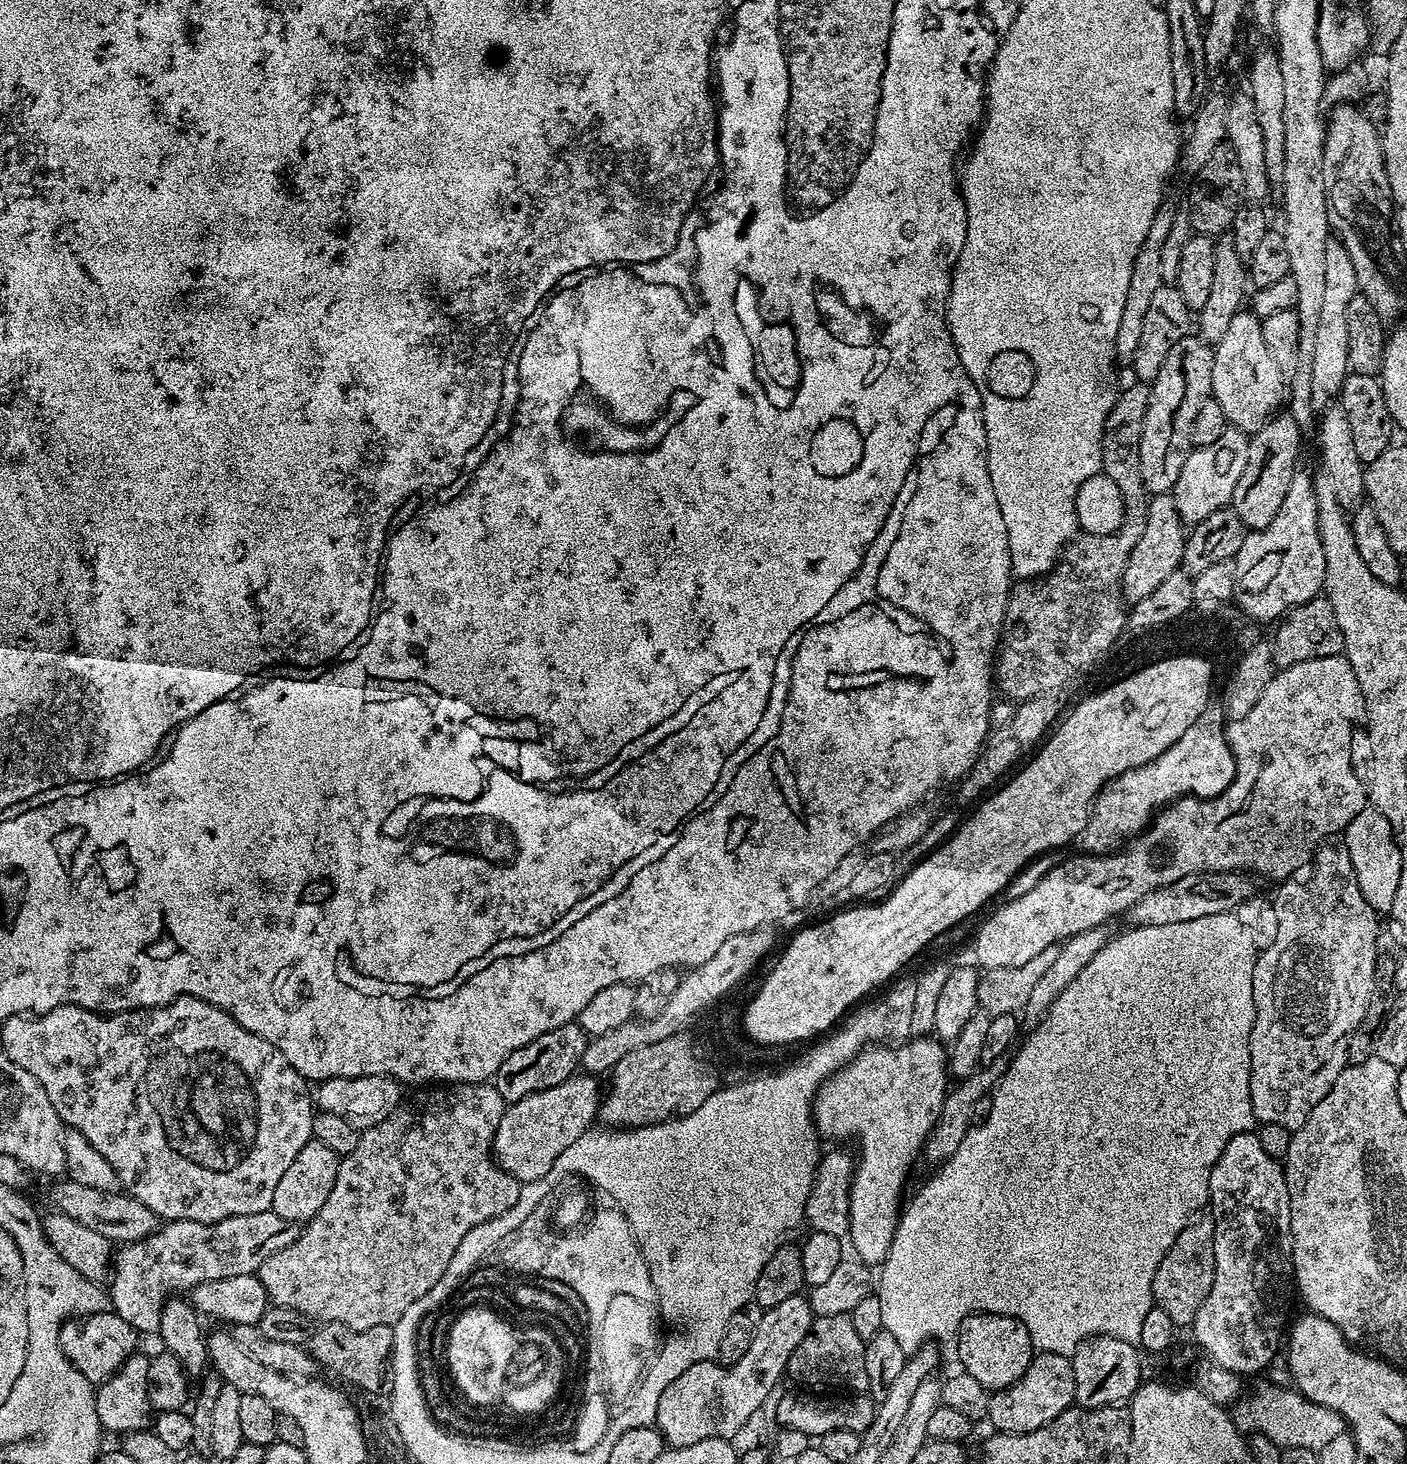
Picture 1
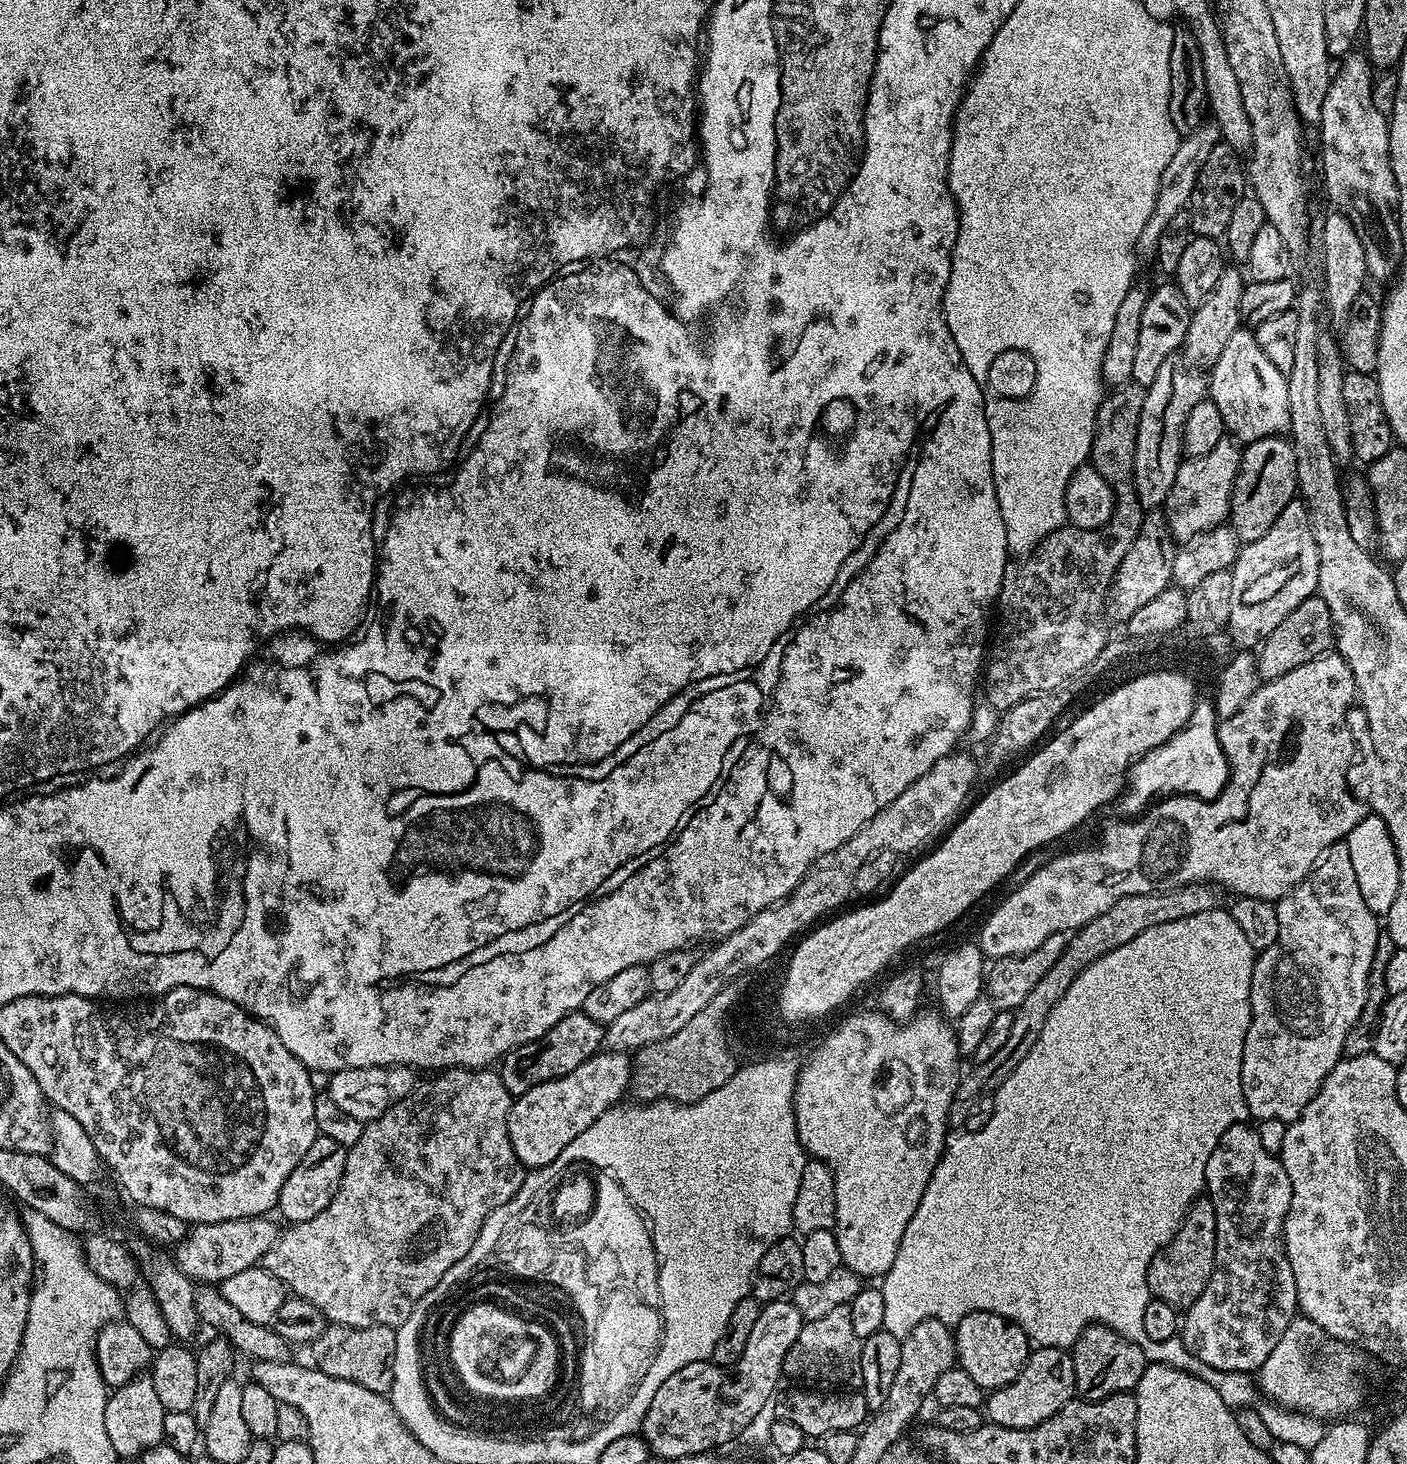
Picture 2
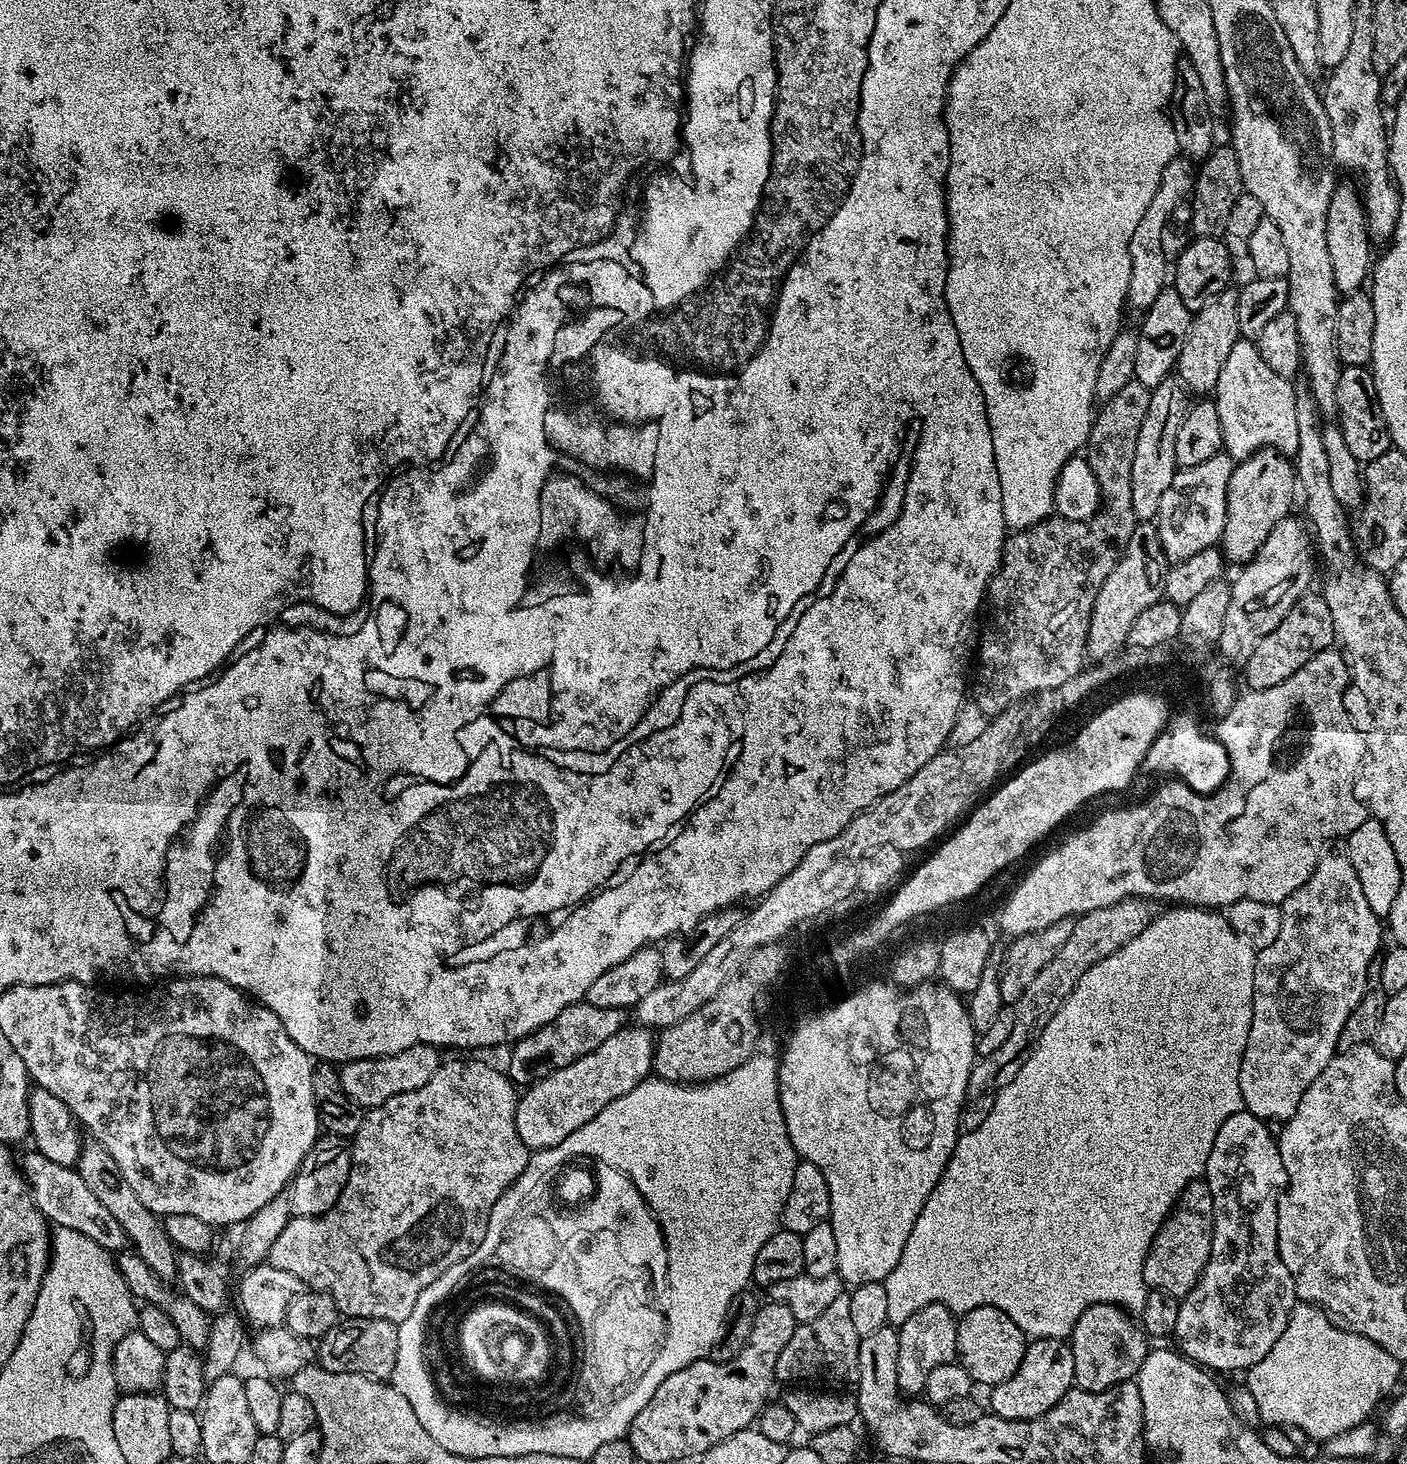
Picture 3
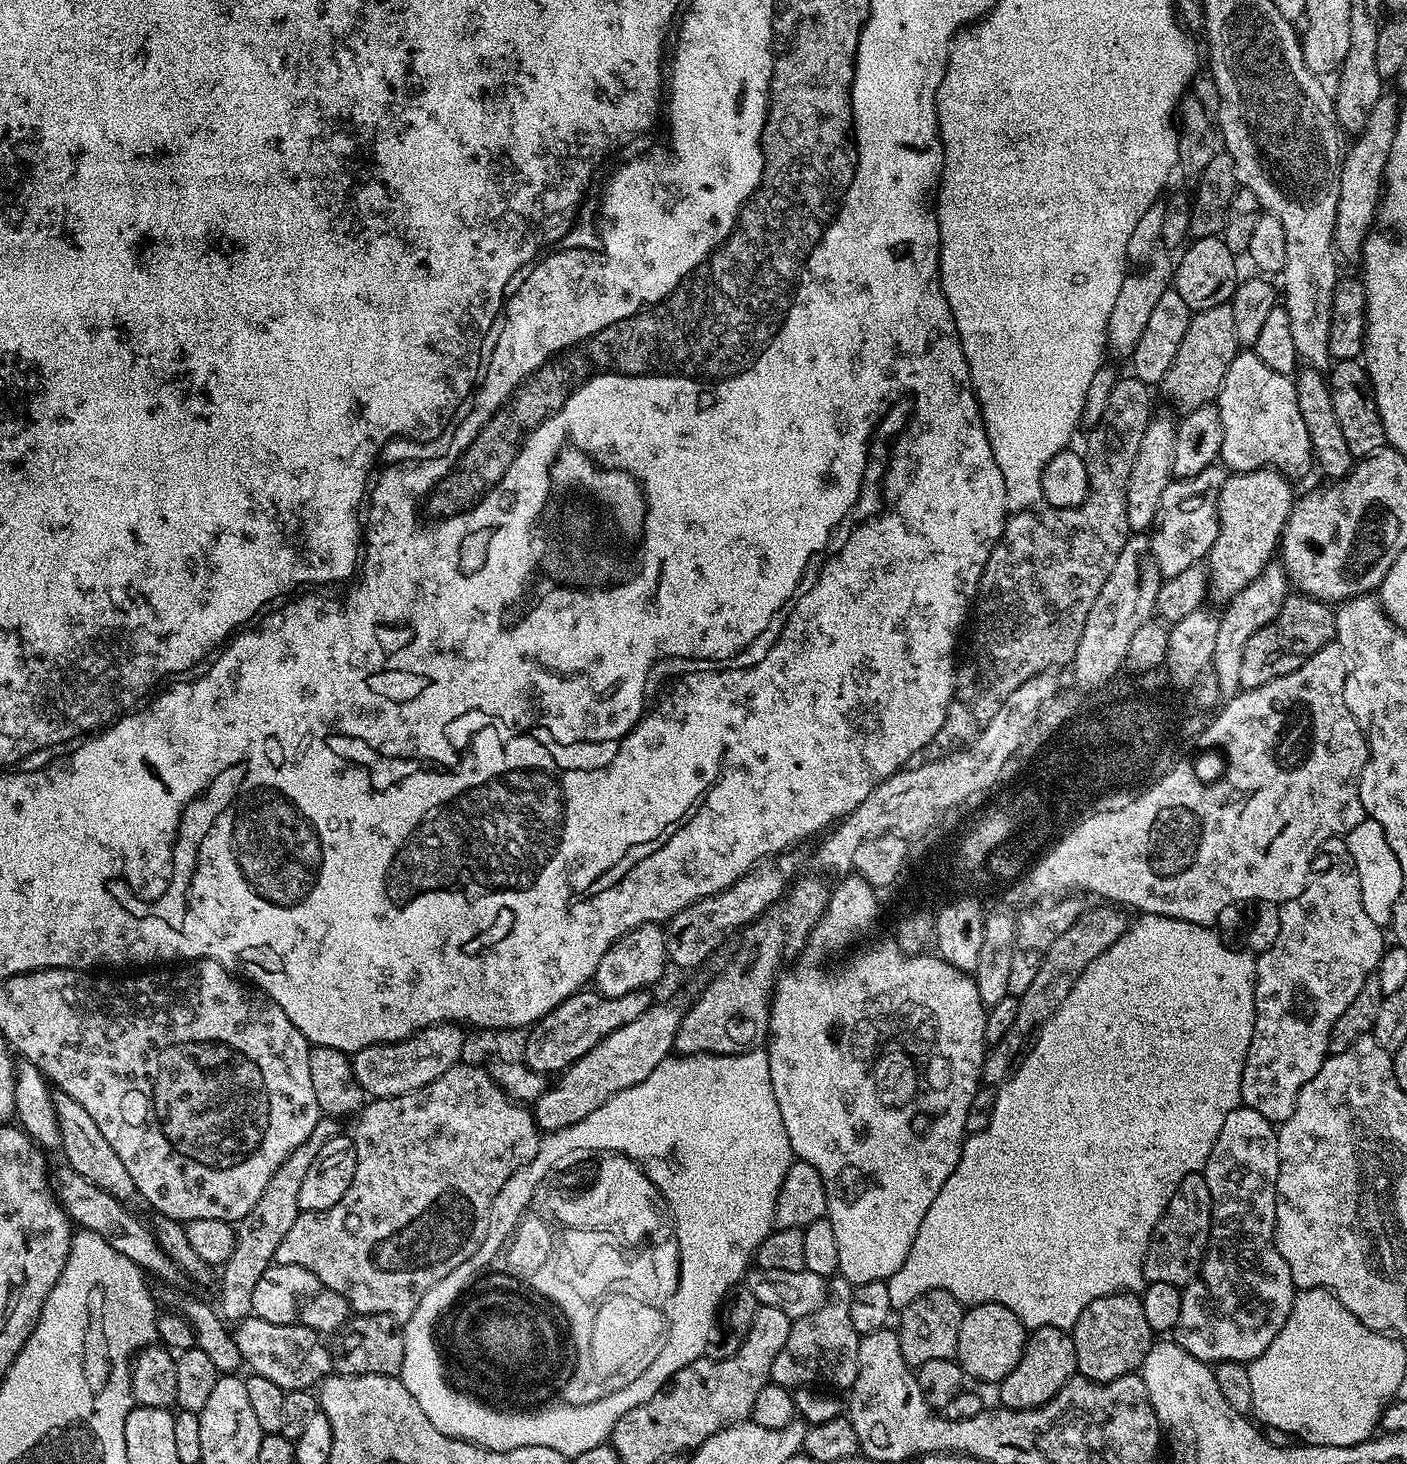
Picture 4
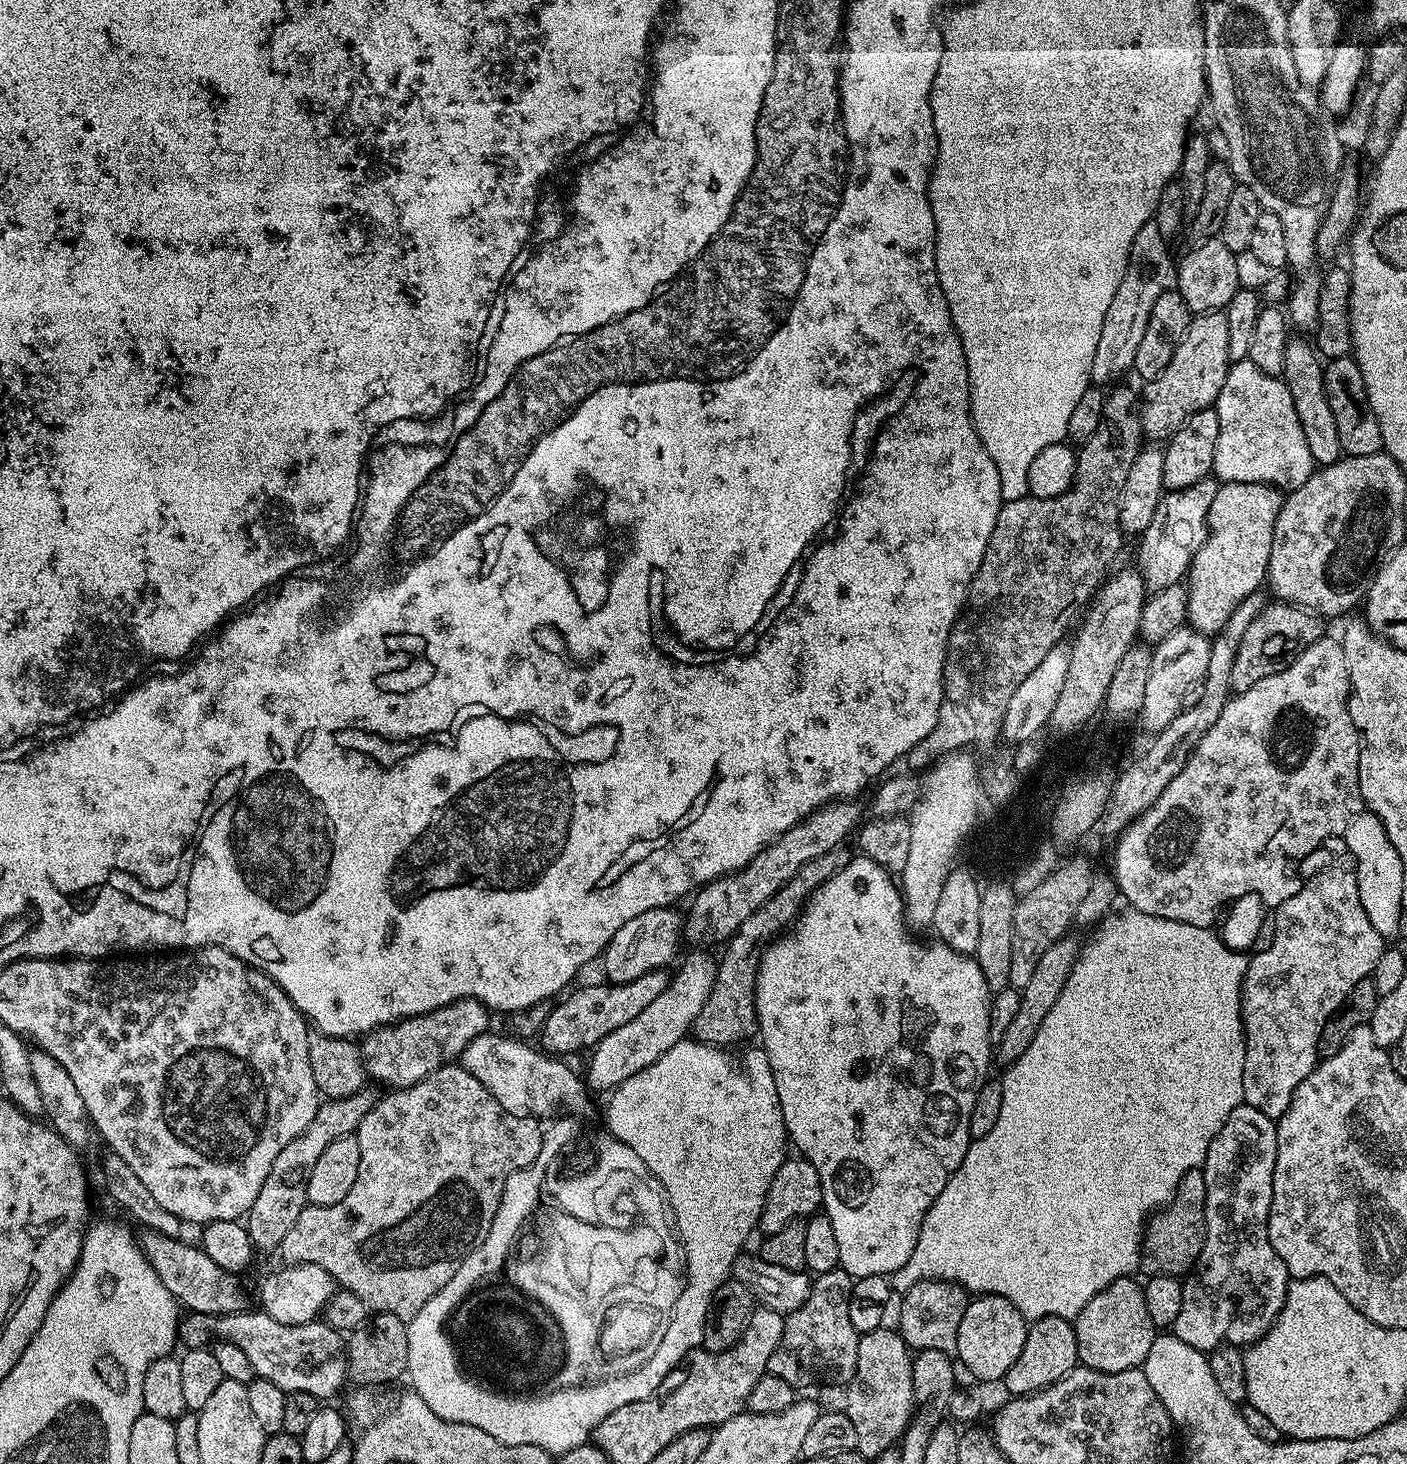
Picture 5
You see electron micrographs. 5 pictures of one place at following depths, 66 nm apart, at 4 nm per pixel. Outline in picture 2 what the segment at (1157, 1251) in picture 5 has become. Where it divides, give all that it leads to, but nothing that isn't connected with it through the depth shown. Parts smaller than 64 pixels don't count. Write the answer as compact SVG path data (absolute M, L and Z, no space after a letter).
M1207 1195L1197 1196L1196 1201L1178 1226L1174 1238L1165 1248L1160 1249L1148 1267L1148 1290L1155 1299L1186 1310L1198 1302L1198 1294L1206 1290L1210 1274L1216 1265L1216 1215L1214 1206Z

